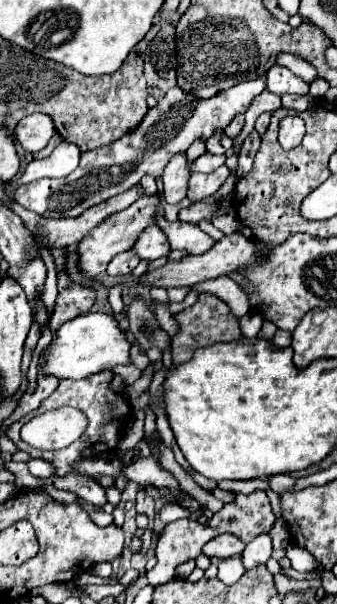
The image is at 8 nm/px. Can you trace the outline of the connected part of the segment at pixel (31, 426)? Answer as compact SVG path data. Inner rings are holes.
M68 407L36 415L22 427L26 443L38 449L62 449L84 433L84 417Z

